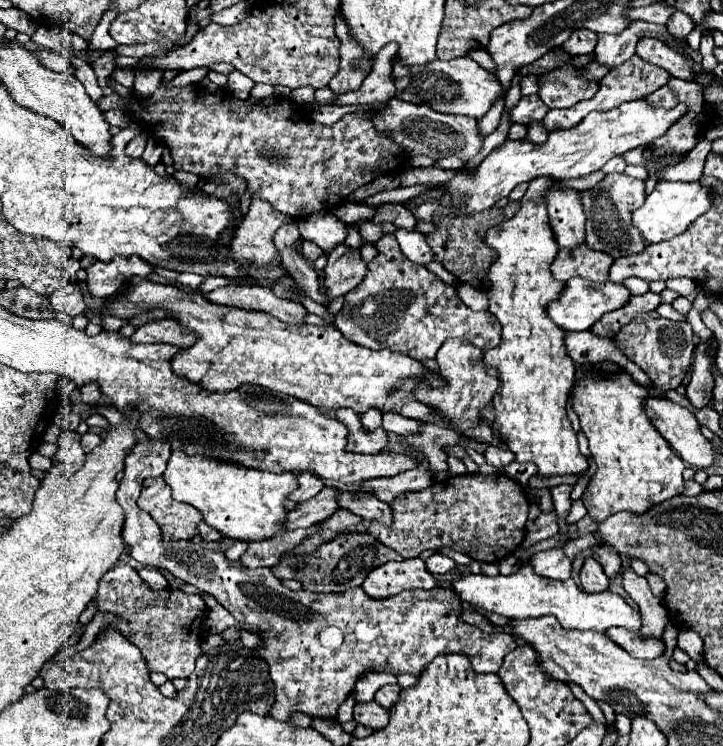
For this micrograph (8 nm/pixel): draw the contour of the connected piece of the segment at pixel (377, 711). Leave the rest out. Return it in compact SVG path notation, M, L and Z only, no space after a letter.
M357 702L353 714L355 714L355 722L369 726L373 730L381 730L389 722L389 710L385 710L377 702L365 702L365 704Z

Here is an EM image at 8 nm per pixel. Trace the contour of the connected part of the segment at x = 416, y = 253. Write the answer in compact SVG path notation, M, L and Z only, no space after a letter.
M399 228L395 232L395 238L403 250L403 254L415 262L415 264L421 264L421 266L427 266L429 262L433 262L433 254L429 250L429 244L427 244L427 238L425 234L421 232L409 232L409 230L403 230Z

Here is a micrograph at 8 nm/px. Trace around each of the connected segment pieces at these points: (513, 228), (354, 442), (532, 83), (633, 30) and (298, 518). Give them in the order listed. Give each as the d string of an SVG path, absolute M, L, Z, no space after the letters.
M537 178L527 188L525 196L521 198L521 210L509 220L495 228L491 228L485 236L485 242L497 250L497 260L493 262L493 268L489 270L491 290L489 296L489 312L495 314L495 318L503 326L501 344L489 352L485 352L483 362L487 370L495 372L495 378L499 380L497 394L493 396L493 408L495 408L495 420L491 424L493 434L503 440L503 444L515 454L517 462L533 462L537 466L539 478L549 476L573 476L579 472L587 472L589 464L587 458L579 452L575 430L571 428L571 422L565 414L565 404L571 388L575 386L575 362L569 358L563 336L565 330L555 326L547 314L545 306L555 300L563 288L563 282L557 282L551 276L551 264L559 252L555 236L549 226L547 218L547 206L545 206L545 192L549 188L547 178Z
M337 410L333 414L341 424L347 426L349 436L347 436L347 448L351 452L359 454L377 454L385 444L387 444L387 432L383 428L377 430L365 430L361 424L361 414L353 414L353 410Z
M529 74L529 76L523 76L521 78L521 94L537 94L539 86L537 86L537 76L535 74Z
M633 20L627 24L627 28L619 34L599 34L599 42L597 42L597 48L595 48L595 58L599 64L603 66L609 66L609 68L615 68L619 64L623 64L625 60L629 60L633 56L633 50L635 50L635 44L639 40L641 34L655 34L657 38L665 40L667 46L677 52L681 52L683 58L687 58L687 62L693 66L693 70L697 72L703 72L703 66L693 62L693 58L687 54L691 48L687 42L675 38L673 34L669 34L667 26L659 26L659 24L651 24L651 22L643 22L643 20Z
M325 486L321 490L321 494L317 494L315 498L301 502L295 510L289 512L287 516L287 524L289 530L297 530L297 528L311 528L313 524L329 518L339 506L337 506L337 494L341 490L337 490L335 486Z

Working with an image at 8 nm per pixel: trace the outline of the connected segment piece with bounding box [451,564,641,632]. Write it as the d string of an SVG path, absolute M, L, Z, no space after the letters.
M523 564L523 568L511 576L485 576L485 574L467 574L457 580L451 580L451 586L455 594L469 602L471 606L483 608L487 612L495 612L501 616L507 616L511 620L523 620L523 618L539 618L539 616L555 616L563 628L567 630L597 630L603 632L611 626L623 626L631 632L641 630L641 612L633 606L629 606L619 594L607 590L599 594L587 594L583 592L573 578L561 582L561 580L549 580L543 576L537 576L533 568Z

